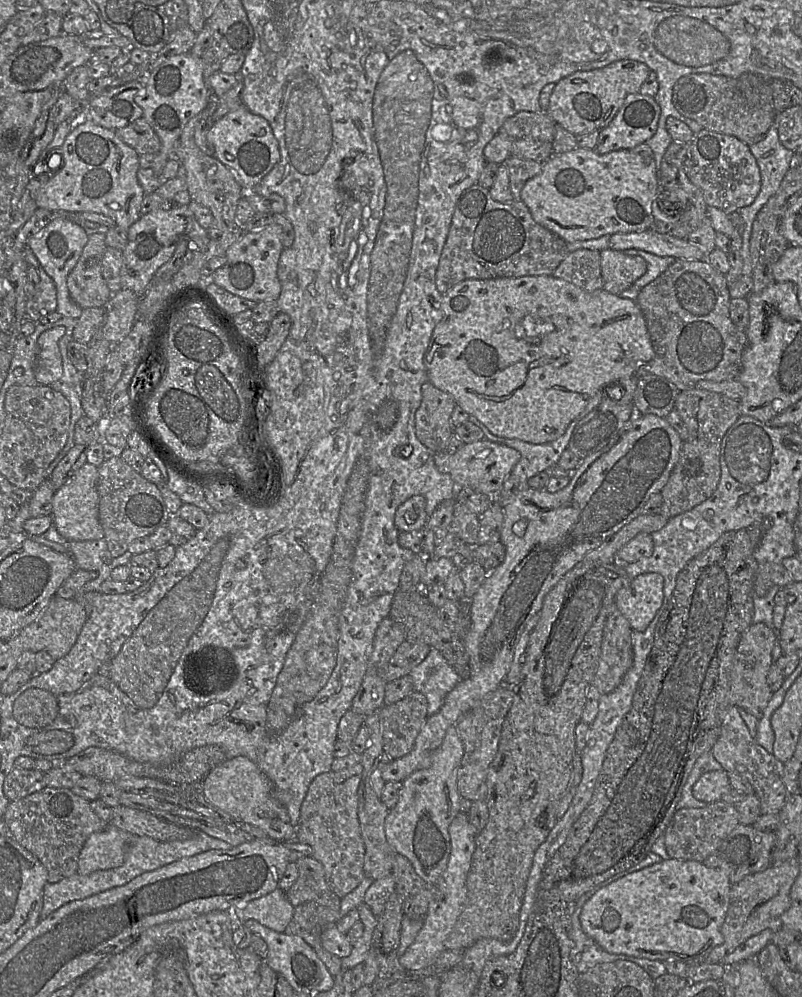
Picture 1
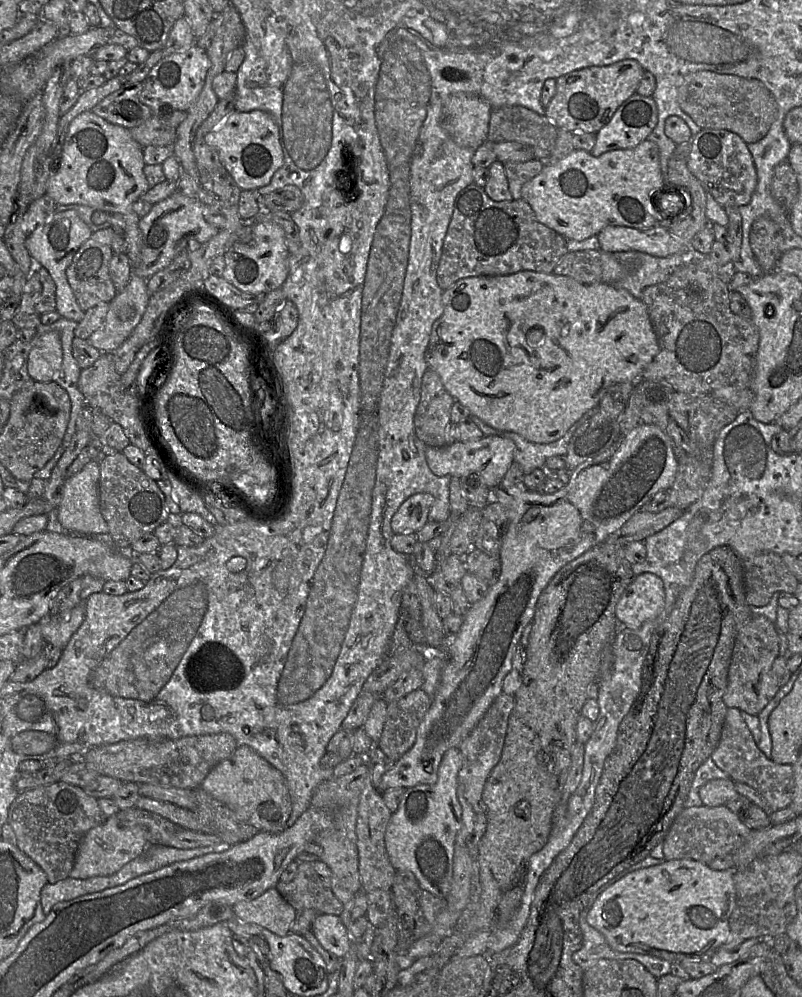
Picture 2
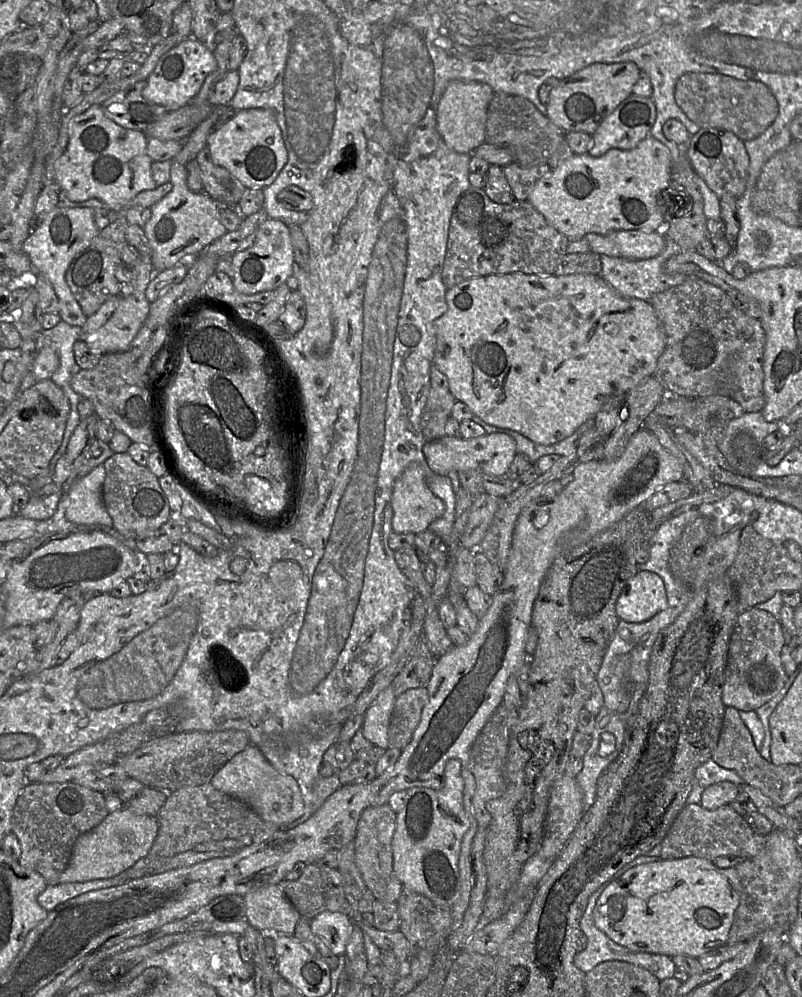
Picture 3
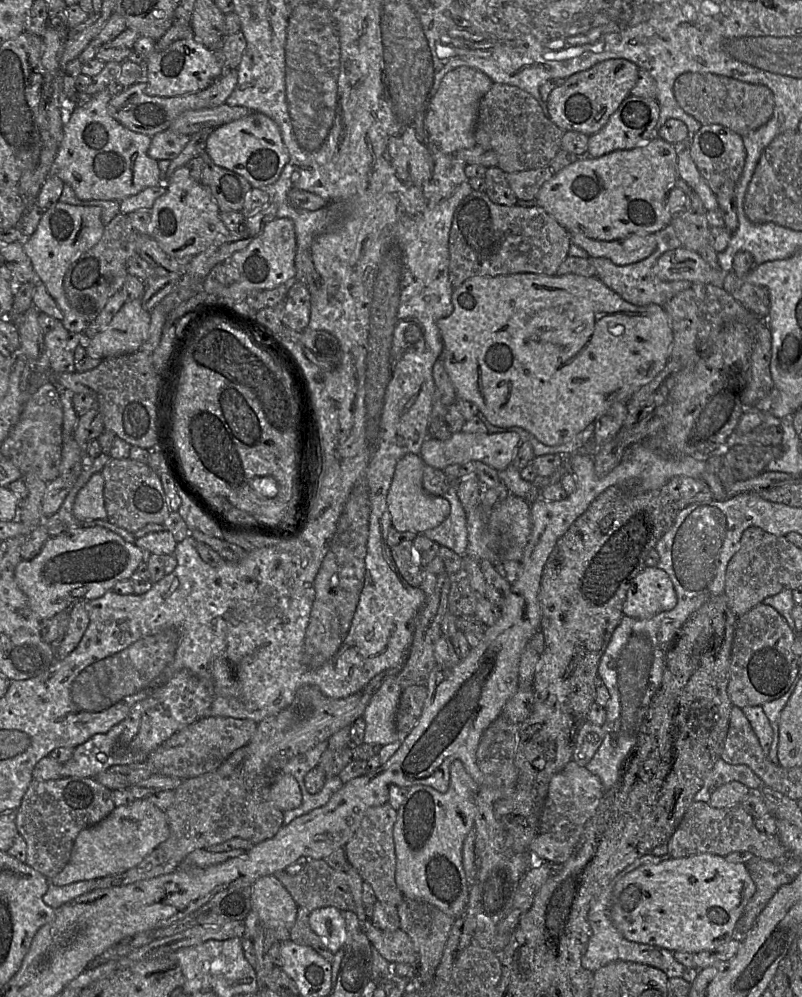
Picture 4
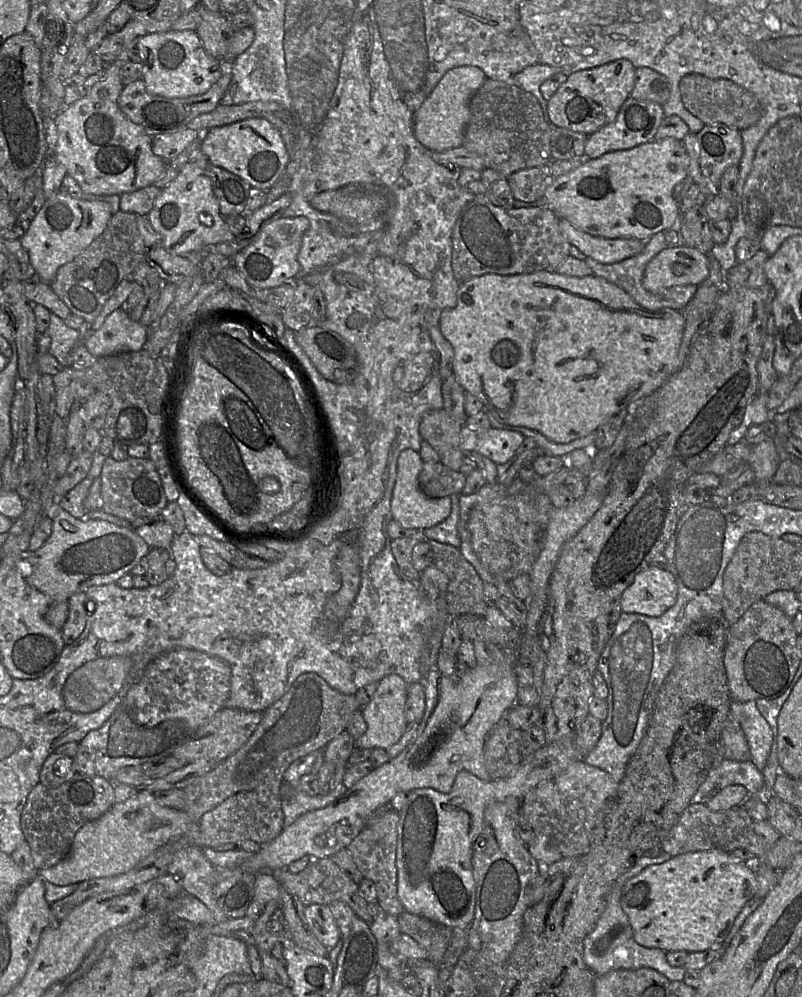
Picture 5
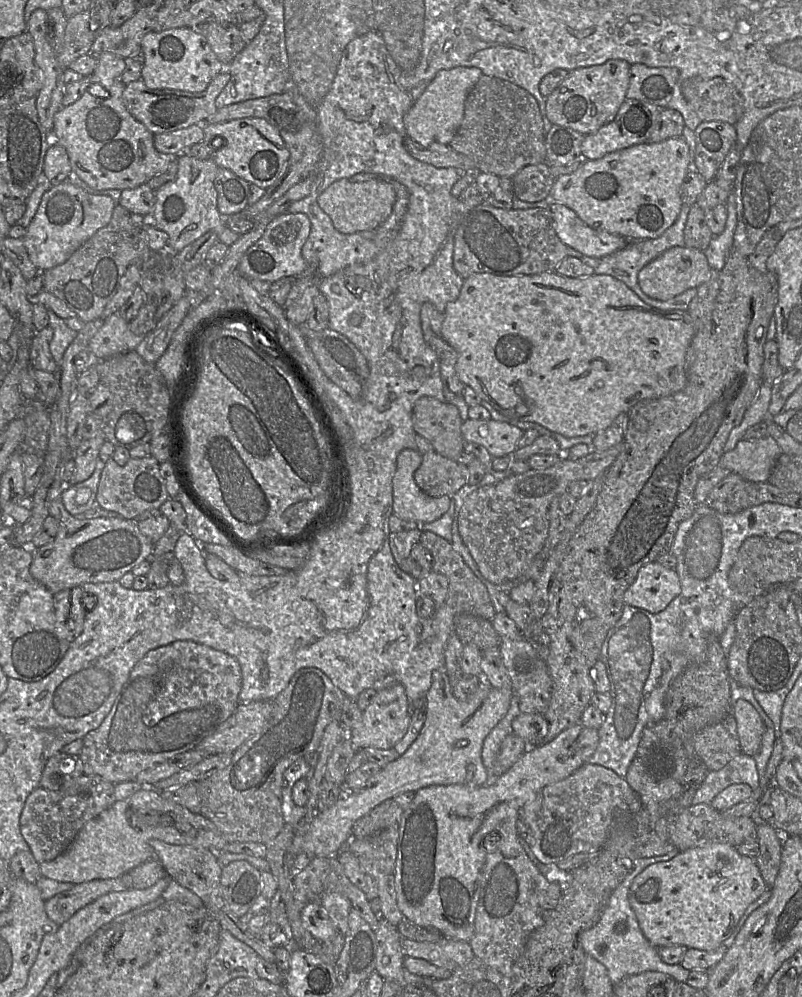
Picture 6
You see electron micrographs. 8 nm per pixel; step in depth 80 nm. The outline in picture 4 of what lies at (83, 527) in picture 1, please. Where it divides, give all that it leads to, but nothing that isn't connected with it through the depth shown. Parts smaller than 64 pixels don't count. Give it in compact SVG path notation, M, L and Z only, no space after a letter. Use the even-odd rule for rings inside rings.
M97 472L77 493L72 509L74 517L79 521L108 520L103 492L104 477Z

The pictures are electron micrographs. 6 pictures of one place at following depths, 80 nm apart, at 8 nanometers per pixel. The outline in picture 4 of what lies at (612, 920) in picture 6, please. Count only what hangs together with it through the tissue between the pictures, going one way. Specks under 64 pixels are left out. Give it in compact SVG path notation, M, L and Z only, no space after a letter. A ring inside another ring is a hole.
M621 876L617 881L613 879L607 885L604 891L599 895L598 899L594 902L593 906L591 907L589 911L588 921L592 928L592 935L589 938L587 949L581 958L582 966L591 972L595 972L599 968L611 962L620 960L620 961L634 962L634 963L653 966L663 971L667 975L668 978L682 977L686 968L674 958L673 952L665 948L660 948L660 947L653 946L653 945L646 945L646 944L629 941L613 925L611 918L610 918L610 905L611 905L612 893L613 893L615 884L622 878L623 876Z

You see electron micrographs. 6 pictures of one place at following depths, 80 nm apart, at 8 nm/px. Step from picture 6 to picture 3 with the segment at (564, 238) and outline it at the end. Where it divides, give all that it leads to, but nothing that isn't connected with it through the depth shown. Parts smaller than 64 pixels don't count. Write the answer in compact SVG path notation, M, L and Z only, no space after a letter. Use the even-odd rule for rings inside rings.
M620 230L605 235L590 233L582 239L589 244L590 252L598 255L620 257L628 260L644 260L653 258L661 254L666 246L665 236L661 235L657 231Z

